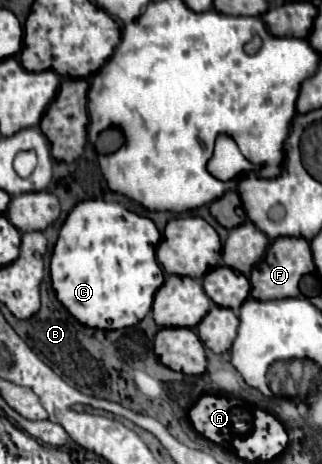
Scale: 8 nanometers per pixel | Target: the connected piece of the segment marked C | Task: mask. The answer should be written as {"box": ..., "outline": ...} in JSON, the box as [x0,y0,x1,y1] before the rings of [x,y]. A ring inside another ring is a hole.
{"box":[50,199,164,329],"outline":[[[90,199],[78,203],[66,217],[50,261],[52,287],[58,301],[82,323],[94,329],[122,329],[140,323],[152,307],[156,289],[164,283],[164,271],[156,261],[160,231],[152,219],[128,211],[120,203]]]}

